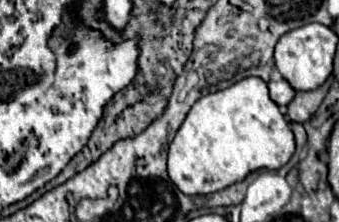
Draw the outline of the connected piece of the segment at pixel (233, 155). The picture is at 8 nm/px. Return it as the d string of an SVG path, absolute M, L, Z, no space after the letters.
M247 77L235 85L201 97L189 111L169 145L169 177L185 195L209 195L257 169L279 169L295 153L293 131L271 101L267 83Z

